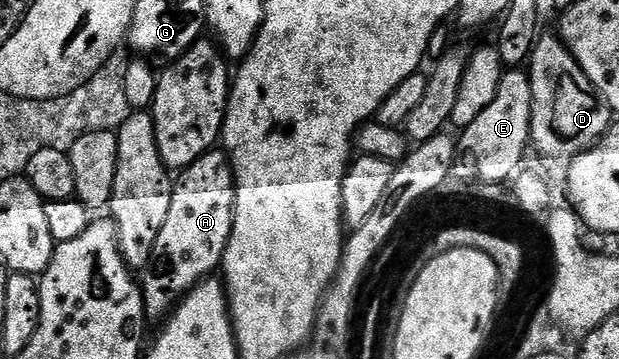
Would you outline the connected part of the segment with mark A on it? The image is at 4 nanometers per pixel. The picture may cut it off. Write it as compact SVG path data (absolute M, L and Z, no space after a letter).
M221 149L208 151L176 176L171 210L163 229L159 229L149 265L139 279L145 314L150 320L161 321L172 315L173 308L194 291L202 279L220 268L233 228L236 192L229 157Z

